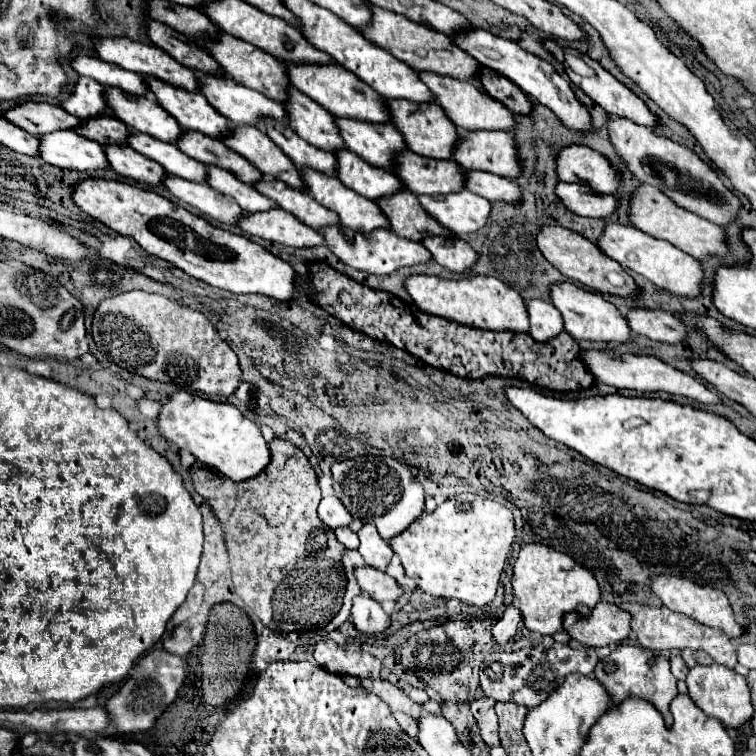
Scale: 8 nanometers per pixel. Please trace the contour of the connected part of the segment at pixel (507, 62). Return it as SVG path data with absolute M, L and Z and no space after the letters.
M471 29L471 31L463 33L463 35L455 35L453 41L459 47L463 47L463 51L473 55L483 67L489 67L489 69L501 73L503 77L511 79L523 93L531 95L531 99L547 105L567 129L571 129L575 133L583 133L583 135L593 131L589 109L575 97L575 93L571 89L571 83L565 77L561 77L553 69L551 63L547 63L541 57L535 57L535 55L523 51L517 43L507 41L503 37L497 37L497 35L491 35L489 31L483 31L483 29Z

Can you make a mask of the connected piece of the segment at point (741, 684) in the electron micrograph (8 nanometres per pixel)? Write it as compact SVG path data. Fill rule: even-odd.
M709 665L709 667L693 667L689 669L689 675L685 679L687 687L689 687L689 697L693 699L693 703L707 715L713 719L719 719L725 727L733 727L739 729L743 723L747 723L749 719L753 719L753 703L751 703L751 689L745 681L745 677L737 675L733 669L727 669L723 665Z

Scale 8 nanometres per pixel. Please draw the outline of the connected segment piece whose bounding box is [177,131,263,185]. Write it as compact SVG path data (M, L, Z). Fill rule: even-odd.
M185 131L183 135L185 137L177 143L177 147L185 151L189 157L205 165L215 165L225 171L231 171L237 179L241 179L247 185L257 185L263 179L263 173L255 165L251 165L239 153L231 151L223 141L199 135L197 131Z

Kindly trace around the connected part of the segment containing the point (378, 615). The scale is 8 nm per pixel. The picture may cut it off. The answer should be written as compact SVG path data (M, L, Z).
M363 593L353 599L351 615L353 615L355 627L361 633L379 633L389 627L389 615L381 609L381 605L375 599Z

